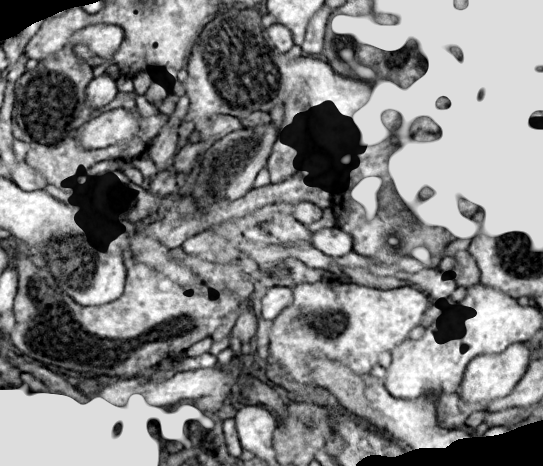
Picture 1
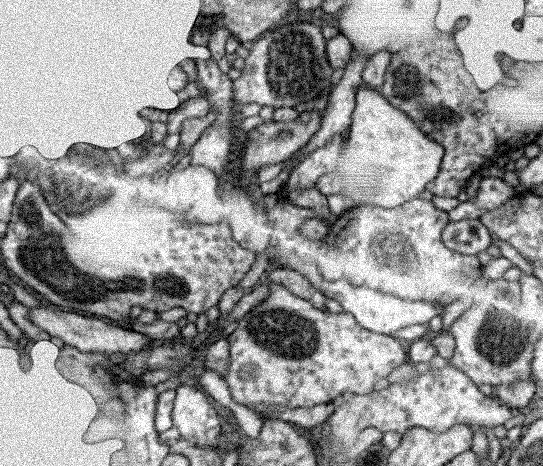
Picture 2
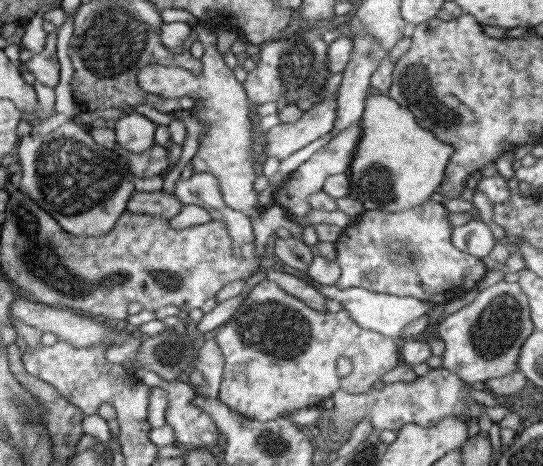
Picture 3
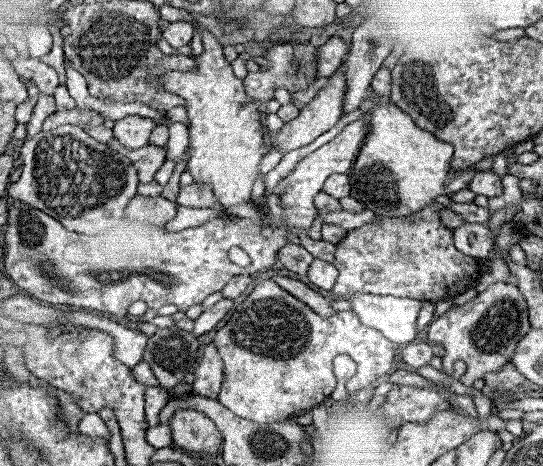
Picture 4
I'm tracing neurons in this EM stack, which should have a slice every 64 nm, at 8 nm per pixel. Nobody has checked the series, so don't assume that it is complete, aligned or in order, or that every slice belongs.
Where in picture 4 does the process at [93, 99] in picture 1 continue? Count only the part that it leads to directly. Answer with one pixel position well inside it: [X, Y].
[180, 34]

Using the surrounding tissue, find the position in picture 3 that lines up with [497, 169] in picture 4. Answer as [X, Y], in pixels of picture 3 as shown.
[497, 169]

